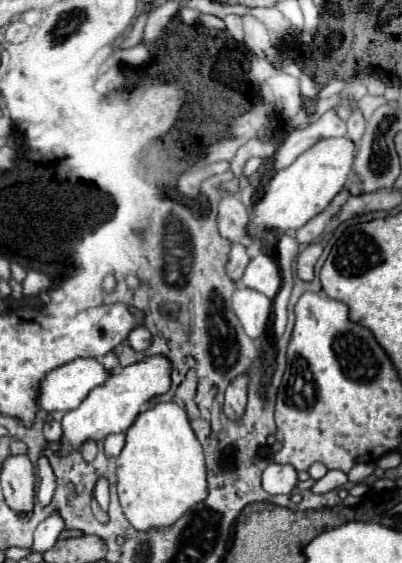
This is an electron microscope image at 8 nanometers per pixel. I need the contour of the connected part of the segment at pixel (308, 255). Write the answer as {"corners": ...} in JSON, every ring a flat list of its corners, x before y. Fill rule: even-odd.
{"corners":[[328,236,324,238,324,242,320,242,320,244,310,244,310,246,306,246,306,248,298,254,298,276,300,276,302,280,312,280,312,278,314,278,314,264,316,264,316,260,320,258,326,240,328,240]]}

